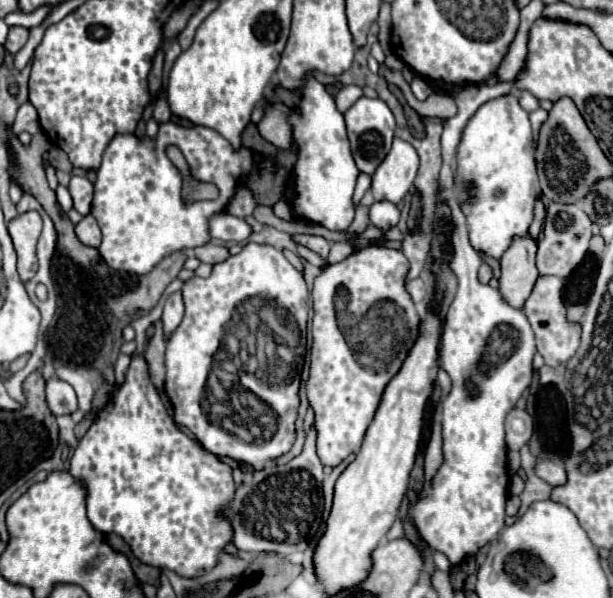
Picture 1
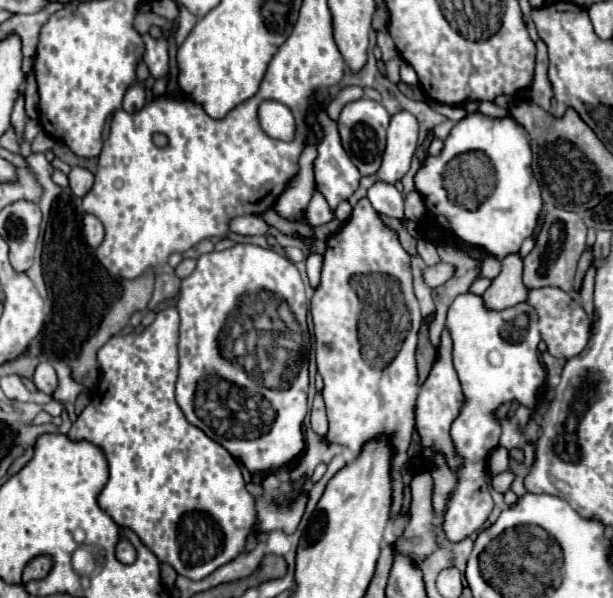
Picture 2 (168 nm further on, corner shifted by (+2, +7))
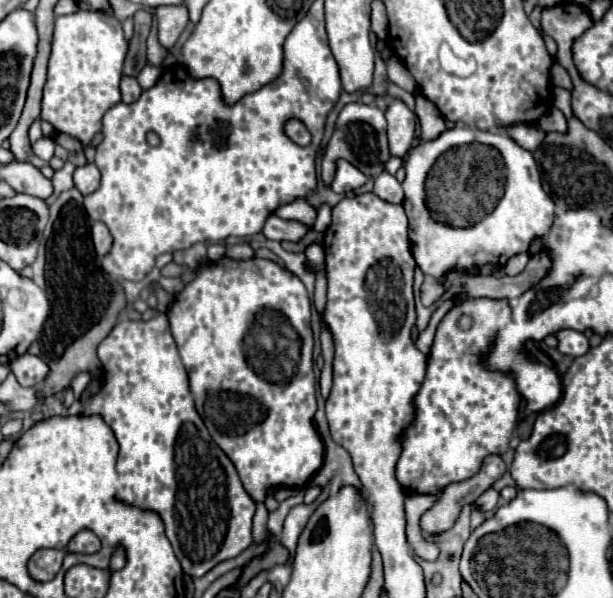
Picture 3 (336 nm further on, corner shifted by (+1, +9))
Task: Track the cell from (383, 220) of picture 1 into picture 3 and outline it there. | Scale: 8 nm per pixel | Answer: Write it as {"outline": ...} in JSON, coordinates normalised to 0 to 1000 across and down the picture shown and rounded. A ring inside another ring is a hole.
{"outline":[[[623,288],[613,301],[610,301],[610,318],[607,318],[617,331],[636,338],[636,341],[656,341],[659,334],[659,321],[656,321],[656,311],[653,304],[636,294],[633,288]]]}

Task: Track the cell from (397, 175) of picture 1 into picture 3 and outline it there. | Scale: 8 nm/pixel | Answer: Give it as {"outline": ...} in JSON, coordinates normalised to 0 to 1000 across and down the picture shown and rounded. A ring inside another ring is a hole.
{"outline":[[[643,167],[633,174],[630,201],[633,201],[636,258],[646,264],[659,264],[679,224],[679,191],[669,187],[659,171]]]}

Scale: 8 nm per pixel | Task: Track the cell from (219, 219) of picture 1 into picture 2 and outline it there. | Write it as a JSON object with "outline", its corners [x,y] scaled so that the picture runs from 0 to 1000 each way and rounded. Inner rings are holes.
{"outline":[[[393,361],[377,371],[377,388],[387,391],[436,391],[439,378],[426,361]]]}

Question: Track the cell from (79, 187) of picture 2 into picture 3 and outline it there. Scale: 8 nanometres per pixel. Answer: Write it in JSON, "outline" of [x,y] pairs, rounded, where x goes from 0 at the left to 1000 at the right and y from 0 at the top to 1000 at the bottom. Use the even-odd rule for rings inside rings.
{"outline":[[[140,274],[124,281],[121,288],[121,311],[131,318],[131,324],[147,324],[163,311],[163,284],[153,274]]]}

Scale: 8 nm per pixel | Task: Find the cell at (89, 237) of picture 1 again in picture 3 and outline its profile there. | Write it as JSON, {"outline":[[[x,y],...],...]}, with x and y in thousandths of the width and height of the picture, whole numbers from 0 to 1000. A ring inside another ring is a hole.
{"outline":[[[150,371],[150,405],[153,405],[160,428],[176,425],[179,411],[183,411],[183,395],[170,371]]]}

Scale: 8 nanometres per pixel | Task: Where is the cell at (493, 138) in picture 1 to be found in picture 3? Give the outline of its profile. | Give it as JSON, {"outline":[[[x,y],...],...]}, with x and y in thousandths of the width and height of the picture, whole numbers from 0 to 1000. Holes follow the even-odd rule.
{"outline":[[[744,211],[737,217],[721,221],[711,234],[701,234],[669,251],[659,284],[662,284],[662,301],[656,311],[662,324],[659,351],[666,358],[666,396],[679,441],[695,462],[708,462],[721,468],[721,462],[731,452],[754,452],[754,448],[777,452],[777,445],[786,445],[793,438],[806,445],[822,445],[829,431],[842,428],[845,421],[858,421],[868,398],[887,395],[900,378],[904,338],[884,318],[878,278],[868,254],[855,251],[842,234],[816,221]],[[770,237],[799,241],[819,258],[825,274],[825,321],[814,334],[812,348],[806,348],[806,355],[799,355],[793,368],[783,368],[767,381],[734,381],[734,375],[708,375],[708,368],[701,368],[701,348],[695,348],[695,318],[692,318],[692,304],[701,288],[701,278],[708,278],[708,268],[718,258],[724,258],[731,247],[770,241]]]}

